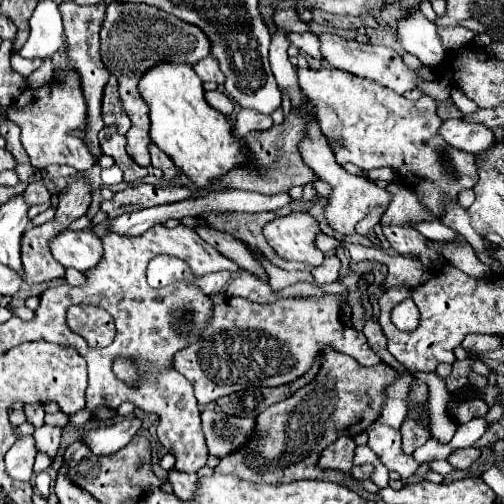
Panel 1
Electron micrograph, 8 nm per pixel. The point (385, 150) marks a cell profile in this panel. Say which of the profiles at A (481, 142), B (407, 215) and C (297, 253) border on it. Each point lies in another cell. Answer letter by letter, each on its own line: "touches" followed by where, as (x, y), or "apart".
A: touches (451, 145)
B: touches (427, 207)
C: apart

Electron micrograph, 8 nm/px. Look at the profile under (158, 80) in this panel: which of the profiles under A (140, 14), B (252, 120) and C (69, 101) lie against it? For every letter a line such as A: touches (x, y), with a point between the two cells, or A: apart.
A: touches (142, 96)
B: touches (232, 132)
C: apart

